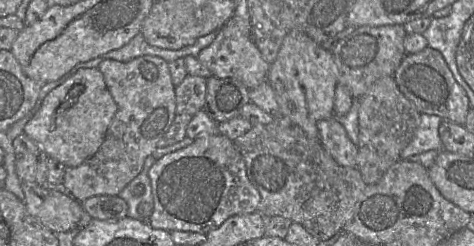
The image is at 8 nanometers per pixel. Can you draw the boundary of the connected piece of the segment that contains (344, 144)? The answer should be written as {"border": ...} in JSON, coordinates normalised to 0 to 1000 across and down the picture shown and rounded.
{"border":[[[707,467],[669,496],[673,569],[705,650],[732,679],[751,679],[755,598],[732,549]]]}

